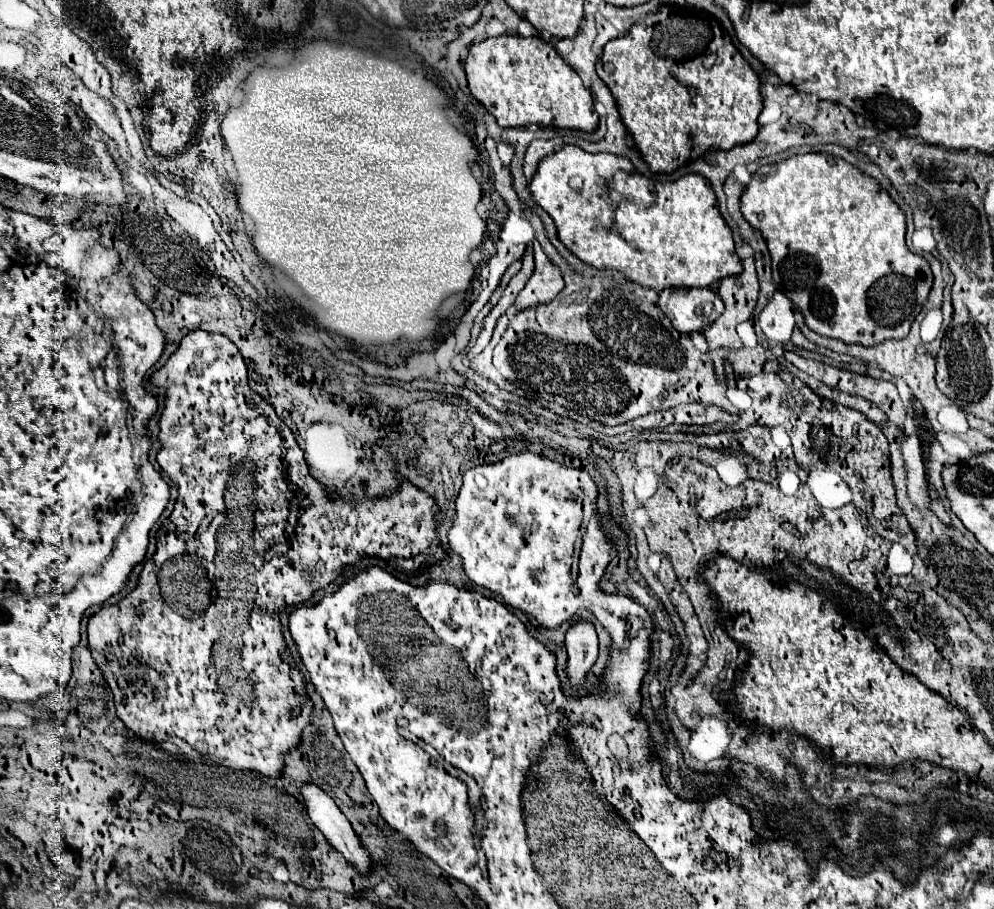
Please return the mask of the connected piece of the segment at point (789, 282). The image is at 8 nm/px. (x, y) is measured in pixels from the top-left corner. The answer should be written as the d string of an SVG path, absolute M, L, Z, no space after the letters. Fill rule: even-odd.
M800 154L760 166L742 192L740 210L750 226L764 234L772 254L774 282L802 310L810 330L862 346L908 336L910 324L916 318L916 306L920 314L934 276L928 260L908 250L904 242L906 214L878 180L834 154Z

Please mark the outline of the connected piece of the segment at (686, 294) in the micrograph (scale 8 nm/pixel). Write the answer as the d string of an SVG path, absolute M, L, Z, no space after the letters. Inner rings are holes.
M666 288L660 292L658 306L678 332L702 332L724 310L718 292L710 288Z

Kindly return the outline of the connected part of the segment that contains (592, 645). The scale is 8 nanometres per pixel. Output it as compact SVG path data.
M580 620L572 624L566 632L566 650L568 650L568 674L572 684L582 684L586 672L598 658L598 636L592 622Z

